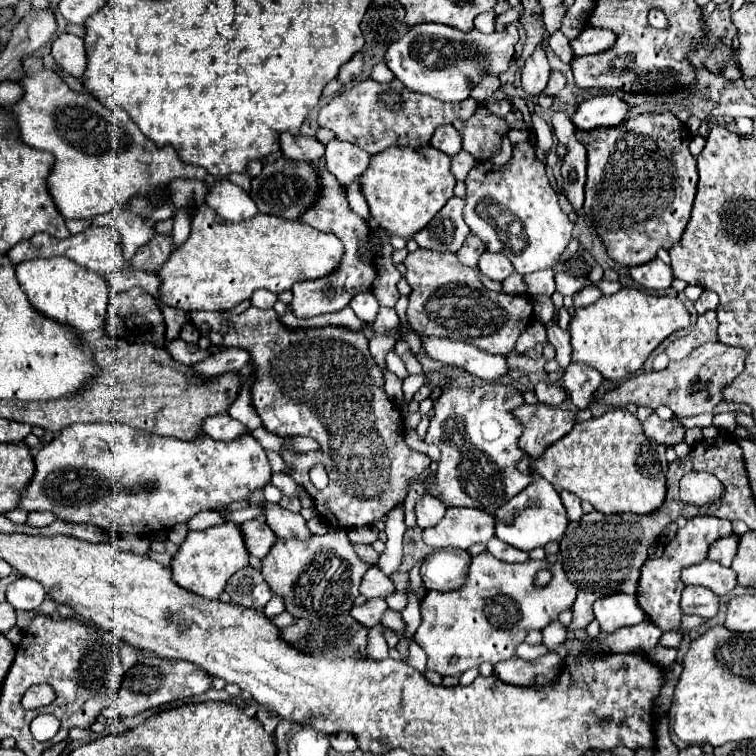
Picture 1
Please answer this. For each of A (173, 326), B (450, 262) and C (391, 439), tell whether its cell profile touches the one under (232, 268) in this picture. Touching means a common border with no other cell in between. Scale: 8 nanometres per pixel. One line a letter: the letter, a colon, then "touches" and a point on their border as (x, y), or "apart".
A: touches (176, 308)
B: apart
C: touches (207, 310)

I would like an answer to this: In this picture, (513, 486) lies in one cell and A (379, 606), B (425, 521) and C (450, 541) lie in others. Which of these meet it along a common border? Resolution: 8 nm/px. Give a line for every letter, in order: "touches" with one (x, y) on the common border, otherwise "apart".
A: apart
B: touches (438, 498)
C: touches (472, 508)

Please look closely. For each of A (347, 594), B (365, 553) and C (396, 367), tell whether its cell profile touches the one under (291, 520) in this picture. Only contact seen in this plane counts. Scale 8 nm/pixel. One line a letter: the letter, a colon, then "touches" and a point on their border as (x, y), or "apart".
A: touches (294, 538)
B: apart
C: apart

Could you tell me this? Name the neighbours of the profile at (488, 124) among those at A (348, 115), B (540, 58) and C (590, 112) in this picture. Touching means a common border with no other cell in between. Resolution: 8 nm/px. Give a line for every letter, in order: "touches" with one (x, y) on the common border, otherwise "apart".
A: touches (470, 117)
B: apart
C: apart

